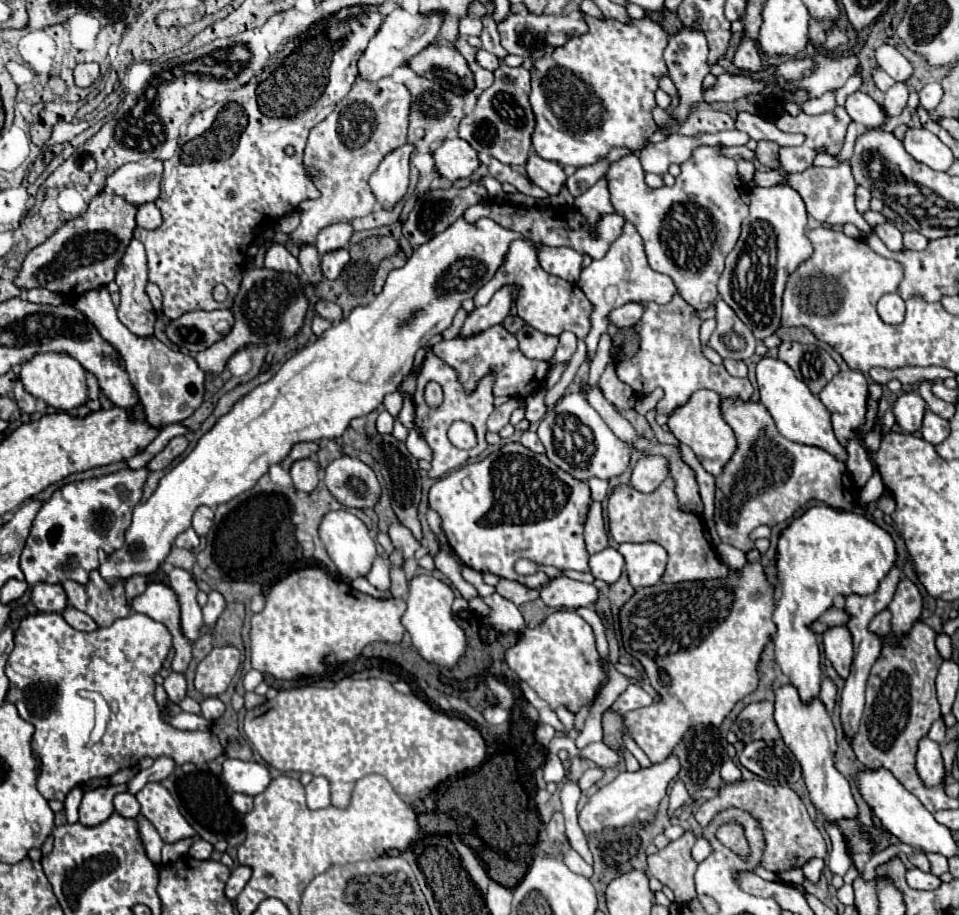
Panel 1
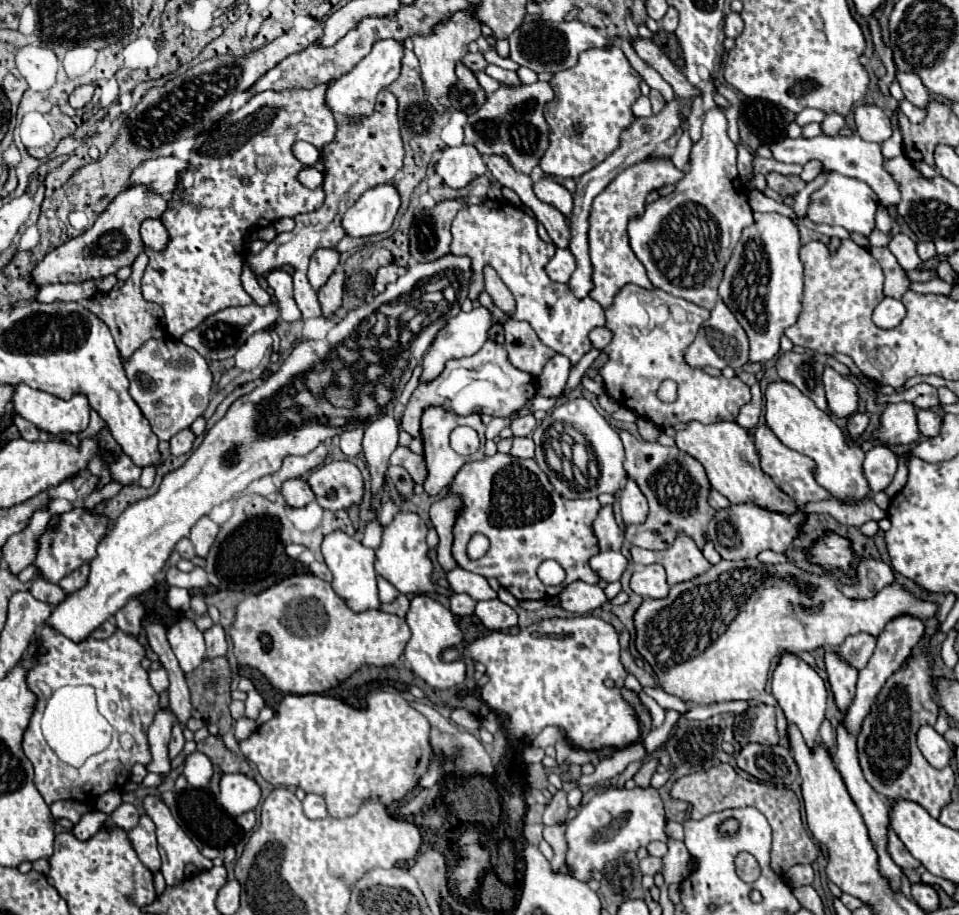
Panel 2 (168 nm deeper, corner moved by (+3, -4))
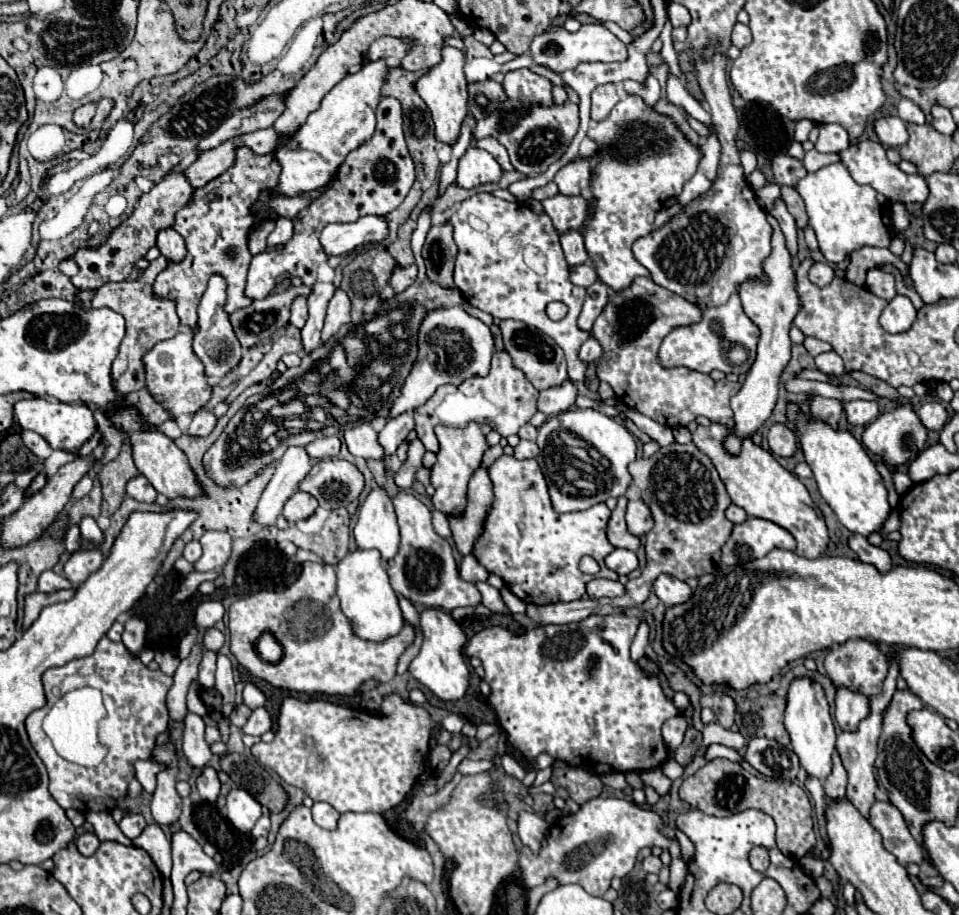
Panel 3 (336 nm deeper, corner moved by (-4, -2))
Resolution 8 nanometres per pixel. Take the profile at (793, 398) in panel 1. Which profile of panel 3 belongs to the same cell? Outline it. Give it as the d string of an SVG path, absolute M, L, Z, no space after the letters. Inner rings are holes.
M796 404L788 406L788 420L800 436L800 446L808 466L814 472L818 490L828 502L828 506L834 510L840 524L846 526L850 532L862 534L866 538L874 532L880 532L892 508L886 500L888 492L882 482L882 476L878 474L874 462L870 460L862 444L850 432L828 428L828 424L820 424L820 420L808 420L798 412Z

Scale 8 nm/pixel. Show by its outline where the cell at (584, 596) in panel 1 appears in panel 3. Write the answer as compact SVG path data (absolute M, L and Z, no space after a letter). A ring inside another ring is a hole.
M594 578L594 580L590 580L590 582L588 582L588 588L586 588L586 594L588 594L590 598L594 598L594 600L604 598L604 596L608 596L608 598L624 596L624 592L626 592L624 584L612 582L612 580L604 580L604 578Z

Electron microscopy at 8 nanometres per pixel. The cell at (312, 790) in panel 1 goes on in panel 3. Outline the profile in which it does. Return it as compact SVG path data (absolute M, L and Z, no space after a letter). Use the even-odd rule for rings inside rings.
M316 802L312 806L312 816L314 816L314 822L326 830L334 830L340 818L340 814L330 804L324 804L324 802Z

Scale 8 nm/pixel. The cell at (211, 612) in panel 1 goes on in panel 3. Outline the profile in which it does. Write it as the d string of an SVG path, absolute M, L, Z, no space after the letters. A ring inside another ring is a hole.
M218 654L218 670L216 670L216 690L222 696L222 712L230 716L234 710L234 680L232 680L232 664L224 654Z

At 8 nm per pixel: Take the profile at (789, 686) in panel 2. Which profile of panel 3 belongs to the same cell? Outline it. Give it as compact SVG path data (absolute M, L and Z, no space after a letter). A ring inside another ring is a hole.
M798 678L792 682L788 690L786 730L792 740L792 750L800 758L802 770L812 778L826 780L832 772L832 752L834 752L836 732L834 732L834 722L830 718L830 708L828 708L824 690L818 682L808 678Z

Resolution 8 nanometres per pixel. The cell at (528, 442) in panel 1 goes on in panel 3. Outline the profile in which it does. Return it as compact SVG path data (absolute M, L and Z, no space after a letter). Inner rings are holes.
M520 440L520 444L514 448L514 458L516 460L526 460L526 458L536 458L538 456L538 446L536 442Z

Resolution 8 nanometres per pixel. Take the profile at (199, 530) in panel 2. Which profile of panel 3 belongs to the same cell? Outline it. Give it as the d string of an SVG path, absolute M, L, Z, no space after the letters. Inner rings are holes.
M206 532L200 538L200 544L204 548L204 554L198 562L194 562L196 572L208 572L222 568L232 552L232 538L226 532Z

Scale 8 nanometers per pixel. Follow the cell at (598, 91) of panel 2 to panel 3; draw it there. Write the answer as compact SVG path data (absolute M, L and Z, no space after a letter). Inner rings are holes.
M586 160L568 162L554 178L558 192L564 196L580 196L586 188L590 188L592 168Z

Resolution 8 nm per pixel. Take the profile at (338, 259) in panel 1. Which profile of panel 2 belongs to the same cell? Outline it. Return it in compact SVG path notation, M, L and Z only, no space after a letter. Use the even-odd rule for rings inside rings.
M335 270L329 280L317 290L317 298L321 302L321 310L323 316L331 316L339 306L341 306L341 298L343 298L343 270Z

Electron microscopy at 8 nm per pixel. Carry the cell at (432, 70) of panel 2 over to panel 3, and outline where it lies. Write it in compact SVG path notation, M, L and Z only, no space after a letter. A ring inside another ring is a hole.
M444 46L442 48L442 62L436 68L430 68L426 76L422 76L416 82L416 90L422 96L422 100L426 102L426 106L432 112L432 120L434 120L434 136L438 142L442 144L450 144L454 146L460 138L460 126L462 120L468 112L466 100L468 100L468 92L466 92L466 76L464 76L464 54L452 46Z

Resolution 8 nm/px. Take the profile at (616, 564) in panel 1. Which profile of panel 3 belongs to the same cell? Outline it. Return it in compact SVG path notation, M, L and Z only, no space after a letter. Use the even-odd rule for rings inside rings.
M616 548L612 554L606 556L606 566L608 566L610 570L618 572L620 576L626 576L626 574L630 574L632 570L638 568L638 558L636 558L634 552Z

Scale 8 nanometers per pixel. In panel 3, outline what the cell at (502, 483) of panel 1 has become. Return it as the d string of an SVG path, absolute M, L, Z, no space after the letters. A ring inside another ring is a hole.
M502 454L490 466L488 474L490 474L492 484L494 484L496 500L490 508L488 518L486 518L484 532L474 544L474 556L488 572L498 574L504 580L506 588L512 590L520 600L524 600L526 604L556 604L556 602L580 600L586 594L586 584L594 578L594 576L582 574L578 570L578 562L584 554L590 554L600 564L602 570L596 576L608 578L608 580L618 580L618 574L612 572L610 568L606 568L606 564L604 564L604 558L614 550L606 538L606 524L610 518L610 510L606 504L596 504L584 512L556 514L552 504L550 504L546 480L544 480L540 466L534 458L516 460L514 456Z

